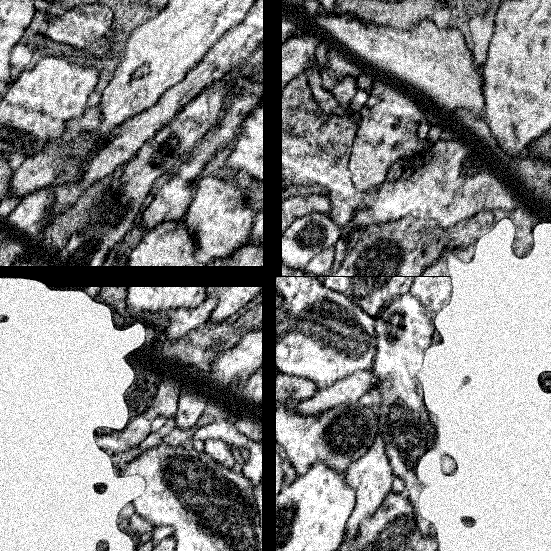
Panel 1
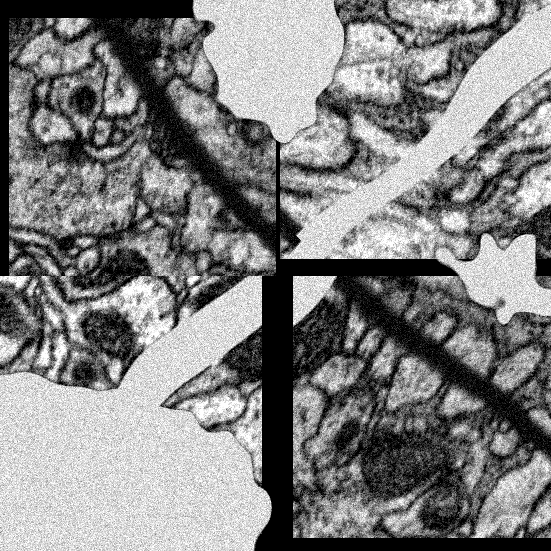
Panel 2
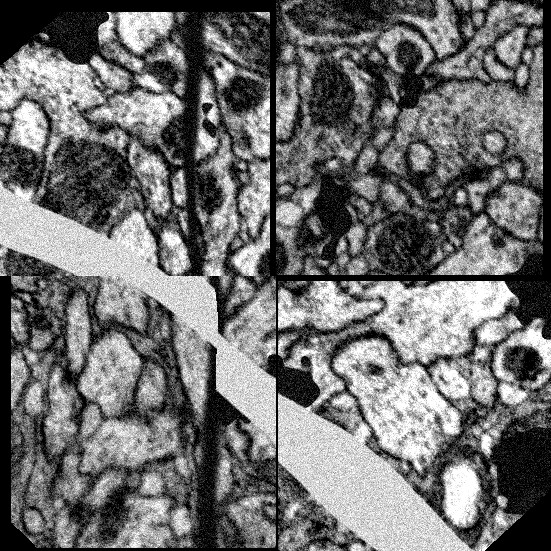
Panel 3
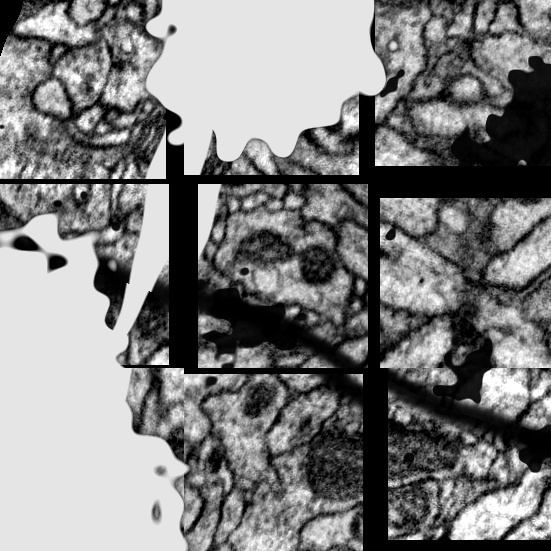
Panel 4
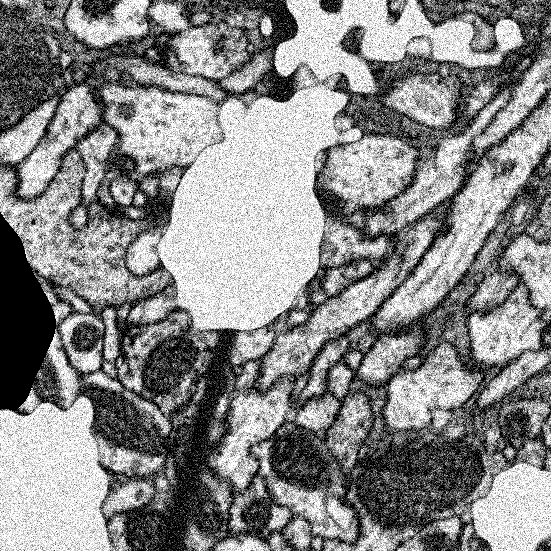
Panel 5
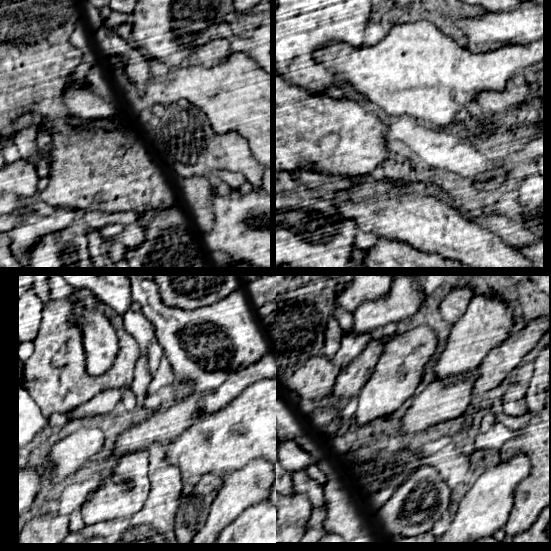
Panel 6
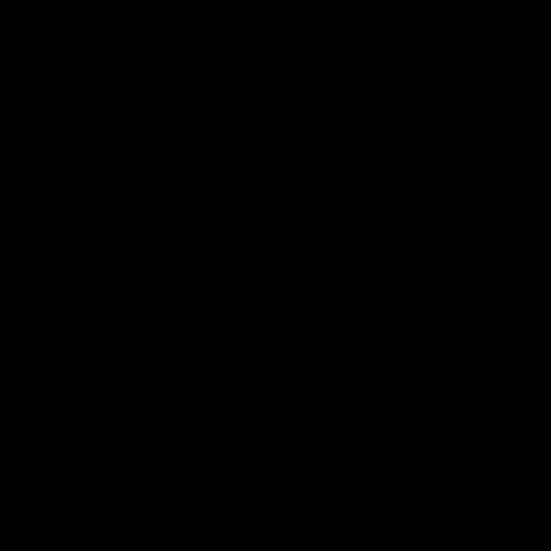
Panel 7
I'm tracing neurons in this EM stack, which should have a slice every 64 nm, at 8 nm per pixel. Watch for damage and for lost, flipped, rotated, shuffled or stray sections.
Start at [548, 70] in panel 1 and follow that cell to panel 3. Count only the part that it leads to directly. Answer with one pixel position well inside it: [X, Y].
[408, 415]

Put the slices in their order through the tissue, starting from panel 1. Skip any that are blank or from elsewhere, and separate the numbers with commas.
1, 5, 3, 4, 2, 6

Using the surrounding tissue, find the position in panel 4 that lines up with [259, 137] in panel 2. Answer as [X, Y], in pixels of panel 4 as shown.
[330, 131]

